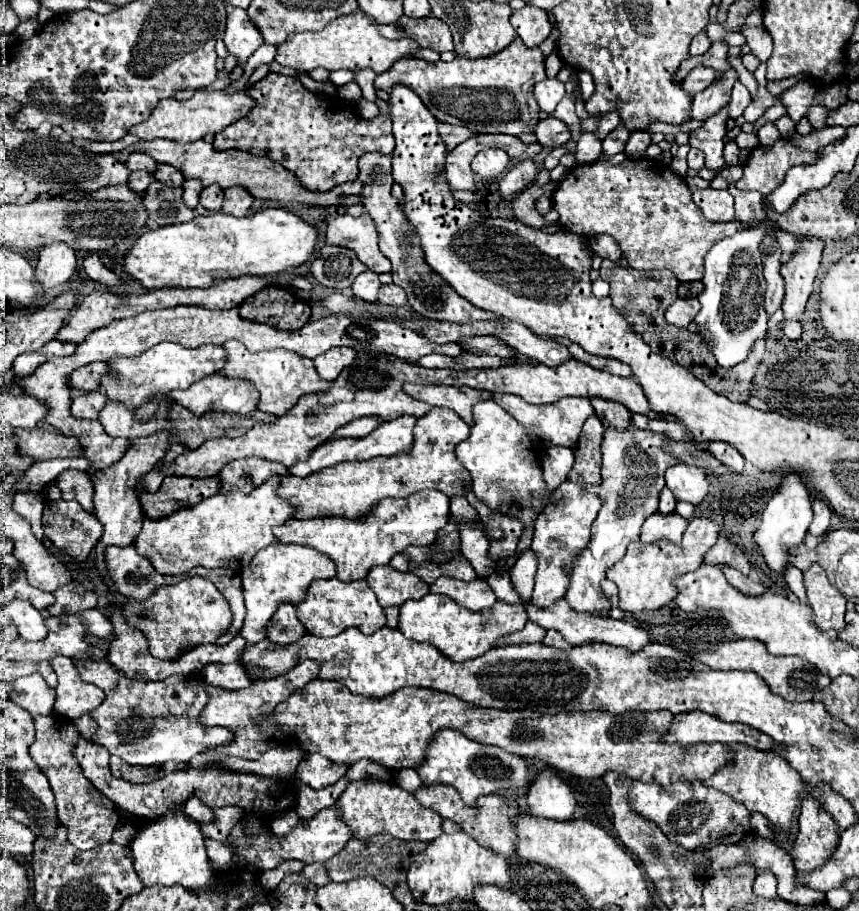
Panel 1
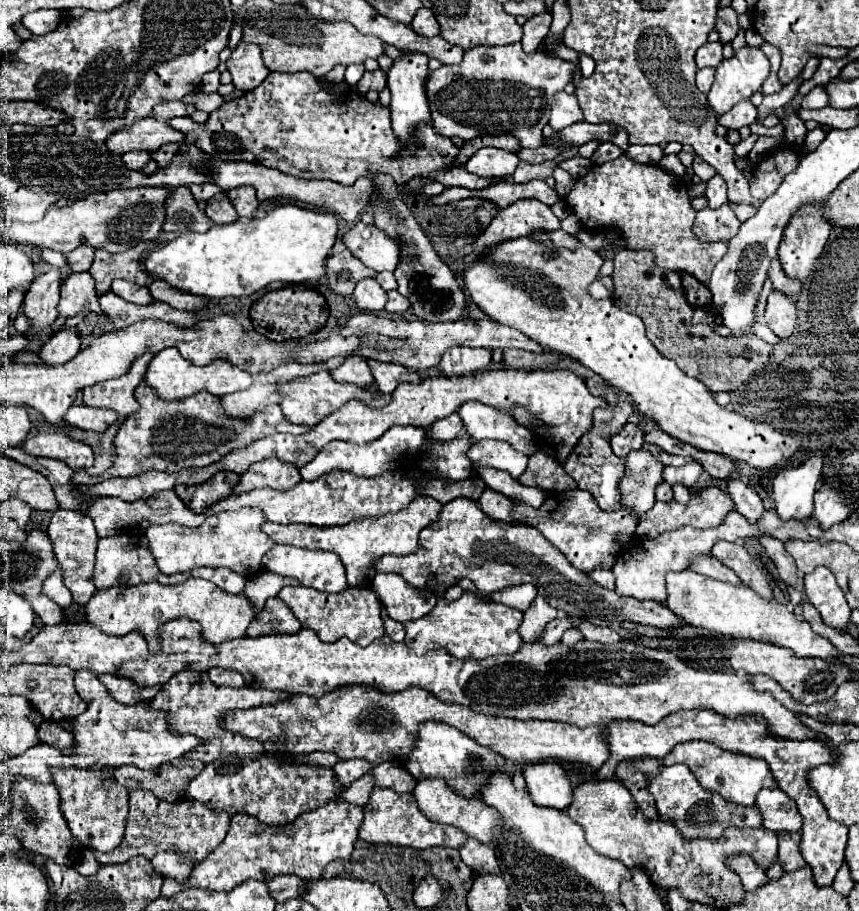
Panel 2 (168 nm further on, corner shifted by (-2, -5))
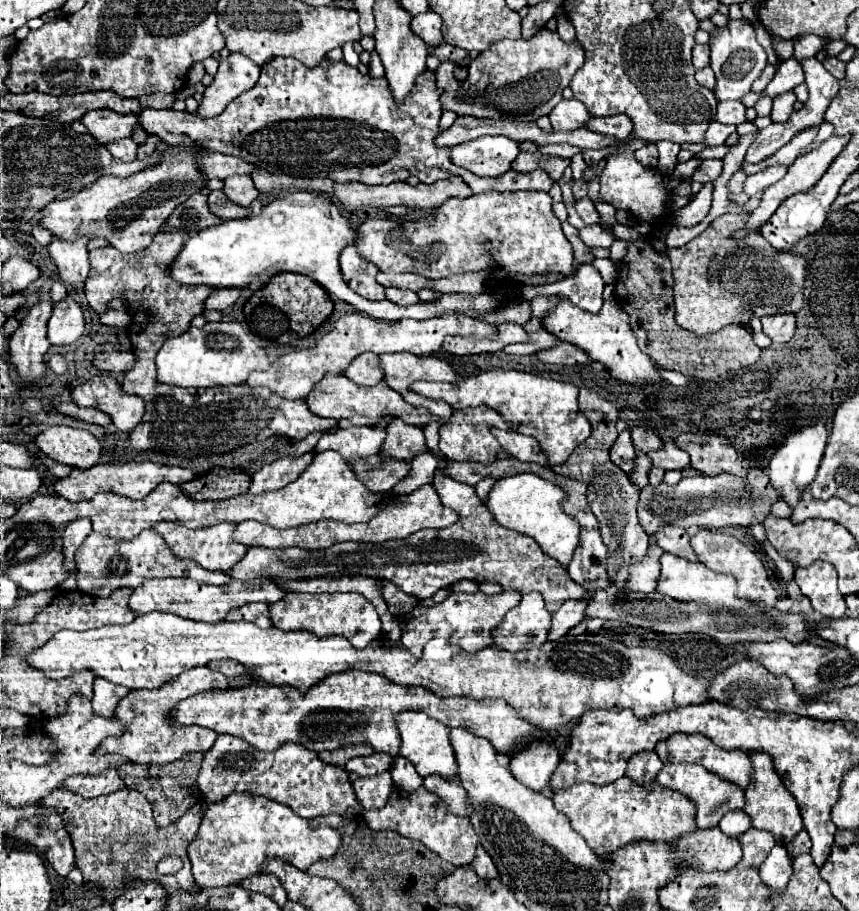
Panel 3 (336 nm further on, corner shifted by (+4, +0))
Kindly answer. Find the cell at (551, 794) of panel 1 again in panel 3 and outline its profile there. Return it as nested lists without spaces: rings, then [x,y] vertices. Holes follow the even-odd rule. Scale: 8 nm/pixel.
[[[532,742],[524,750],[518,750],[510,760],[510,772],[516,780],[534,792],[550,788],[554,770],[558,768],[558,750],[548,742]]]

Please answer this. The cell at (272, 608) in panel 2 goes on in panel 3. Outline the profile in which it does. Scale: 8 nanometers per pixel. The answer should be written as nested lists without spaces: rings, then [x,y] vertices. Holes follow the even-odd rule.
[[[264,602],[244,604],[244,606],[236,608],[236,610],[232,610],[232,614],[228,614],[226,620],[232,620],[232,622],[248,620],[248,622],[254,622],[256,626],[260,626],[260,628],[270,628],[272,626],[270,610],[268,610],[268,604],[264,604]]]

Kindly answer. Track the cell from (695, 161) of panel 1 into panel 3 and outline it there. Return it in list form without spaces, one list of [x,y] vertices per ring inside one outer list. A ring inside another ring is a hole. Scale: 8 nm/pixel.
[[[702,160],[696,172],[692,174],[692,180],[696,182],[714,182],[722,172],[722,160]]]

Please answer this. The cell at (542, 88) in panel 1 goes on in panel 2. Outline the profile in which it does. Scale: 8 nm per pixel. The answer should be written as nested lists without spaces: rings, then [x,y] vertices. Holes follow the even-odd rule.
[[[560,91],[554,97],[554,105],[552,105],[552,113],[550,113],[550,127],[554,131],[562,131],[564,127],[584,121],[582,109],[578,105],[576,95],[568,95],[564,91]]]

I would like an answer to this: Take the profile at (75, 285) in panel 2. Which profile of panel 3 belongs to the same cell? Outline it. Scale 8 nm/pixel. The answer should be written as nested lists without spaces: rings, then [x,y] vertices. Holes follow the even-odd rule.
[[[80,238],[76,242],[54,240],[48,246],[50,258],[58,266],[58,276],[60,276],[62,284],[76,286],[76,284],[88,280],[90,264],[88,264],[86,244],[88,244],[88,238]]]

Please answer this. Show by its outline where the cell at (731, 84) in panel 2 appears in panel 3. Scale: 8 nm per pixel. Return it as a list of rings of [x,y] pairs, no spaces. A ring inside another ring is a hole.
[[[730,20],[726,28],[716,28],[716,34],[710,36],[710,68],[716,74],[714,94],[718,100],[740,100],[746,92],[752,90],[752,82],[762,74],[766,62],[766,52],[756,40],[756,32],[748,22]]]

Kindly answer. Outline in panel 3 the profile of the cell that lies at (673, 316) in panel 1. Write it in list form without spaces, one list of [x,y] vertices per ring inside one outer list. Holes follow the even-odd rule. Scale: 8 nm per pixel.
[[[724,214],[686,246],[668,250],[674,270],[676,322],[698,336],[716,332],[728,324],[746,326],[748,314],[762,318],[766,314],[798,312],[804,306],[804,258],[772,250],[760,232],[748,234],[744,242],[728,242],[728,234],[744,226],[744,222],[746,216]],[[714,256],[718,256],[720,262],[716,264],[712,282],[708,282],[708,266]]]

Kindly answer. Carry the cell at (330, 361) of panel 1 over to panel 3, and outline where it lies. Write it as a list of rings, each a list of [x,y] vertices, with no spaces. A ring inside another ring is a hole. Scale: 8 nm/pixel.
[[[364,352],[364,354],[356,356],[350,362],[350,366],[344,370],[344,376],[360,386],[376,386],[382,380],[378,356],[372,352]]]

